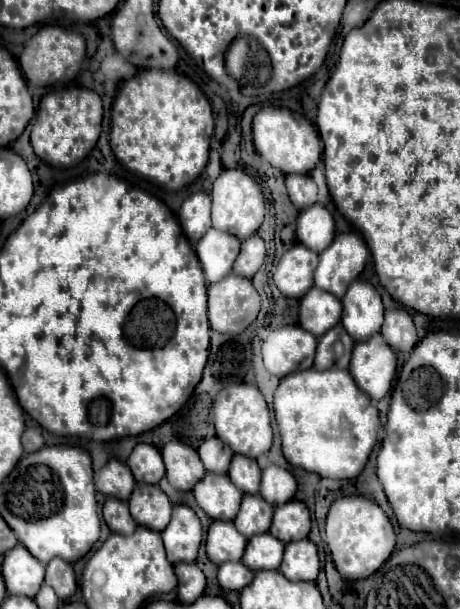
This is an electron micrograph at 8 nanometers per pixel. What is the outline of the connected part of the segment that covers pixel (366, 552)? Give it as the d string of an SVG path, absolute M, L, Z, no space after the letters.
M340 497L330 505L326 519L326 543L342 579L366 579L380 569L396 545L396 533L386 513L368 497Z

